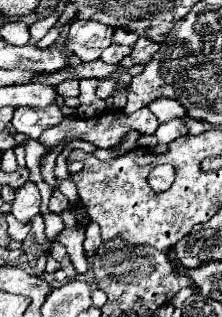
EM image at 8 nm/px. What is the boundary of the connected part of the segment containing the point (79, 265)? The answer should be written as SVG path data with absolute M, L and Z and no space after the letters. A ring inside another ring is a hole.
M66 210L66 212L62 212L60 216L62 216L62 220L64 220L64 232L58 236L58 242L66 246L68 256L70 256L70 260L72 260L76 272L86 272L86 270L88 270L88 260L86 260L84 248L82 248L84 232L74 230L74 224L78 222L78 220L76 220L76 214L72 214L70 210Z

